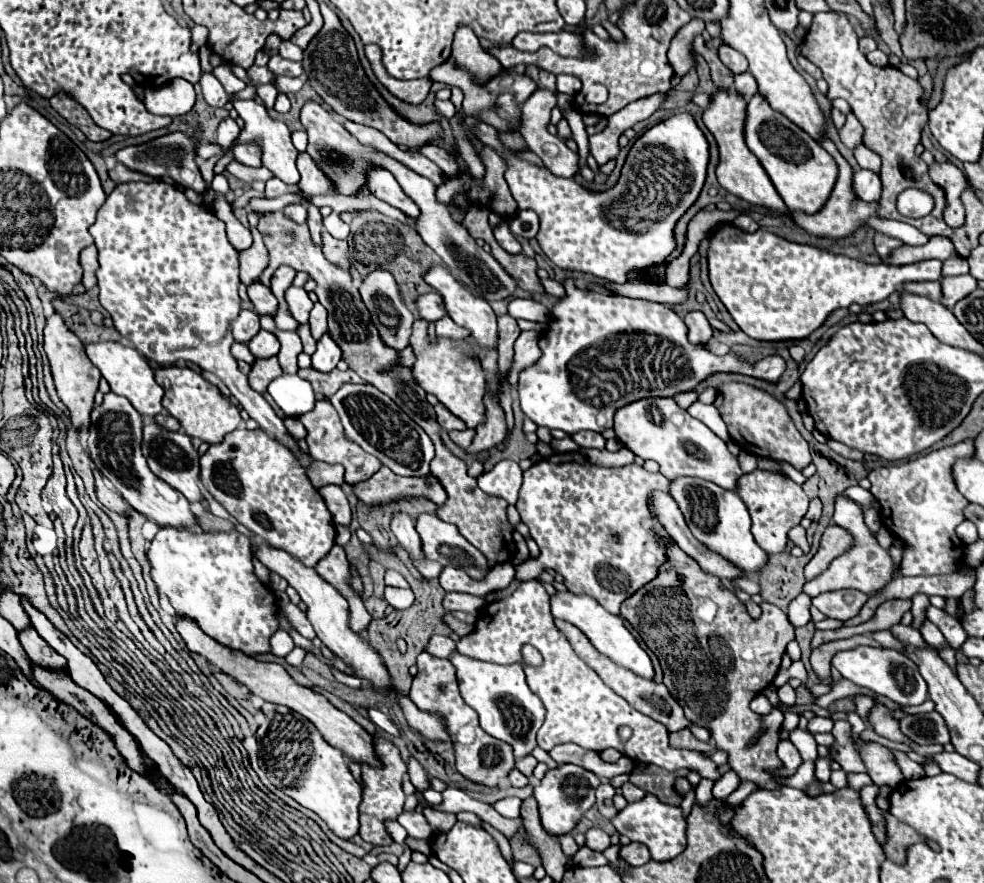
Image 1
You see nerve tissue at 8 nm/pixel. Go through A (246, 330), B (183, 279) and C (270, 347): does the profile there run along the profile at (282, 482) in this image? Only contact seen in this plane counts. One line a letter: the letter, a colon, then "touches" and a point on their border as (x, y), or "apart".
A: apart
B: touches (283, 445)
C: apart

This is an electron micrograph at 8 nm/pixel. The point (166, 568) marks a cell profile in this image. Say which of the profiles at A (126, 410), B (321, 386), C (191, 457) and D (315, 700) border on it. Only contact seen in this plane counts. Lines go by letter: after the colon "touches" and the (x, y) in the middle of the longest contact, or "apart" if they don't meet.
A: touches (175, 528)
B: apart
C: apart
D: touches (213, 638)

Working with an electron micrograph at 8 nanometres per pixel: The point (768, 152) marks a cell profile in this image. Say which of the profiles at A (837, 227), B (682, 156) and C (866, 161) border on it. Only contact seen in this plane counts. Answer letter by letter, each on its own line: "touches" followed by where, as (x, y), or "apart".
A: touches (832, 187)
B: apart
C: apart

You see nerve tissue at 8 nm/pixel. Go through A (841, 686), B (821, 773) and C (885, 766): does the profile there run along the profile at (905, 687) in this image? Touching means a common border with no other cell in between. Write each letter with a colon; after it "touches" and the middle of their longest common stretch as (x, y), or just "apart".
A: touches (859, 685)
B: apart
C: apart

